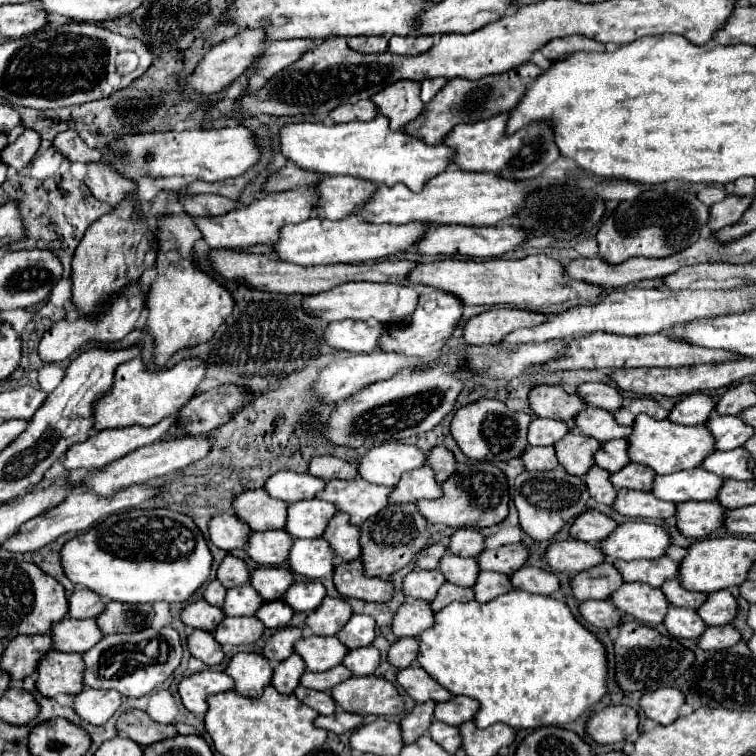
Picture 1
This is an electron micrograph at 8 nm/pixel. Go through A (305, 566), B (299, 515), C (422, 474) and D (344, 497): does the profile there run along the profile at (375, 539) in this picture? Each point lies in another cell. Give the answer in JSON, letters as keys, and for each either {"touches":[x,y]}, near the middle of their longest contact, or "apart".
{"A":"apart","B":"apart","C":{"touches":[401,502]},"D":{"touches":[373,515]}}

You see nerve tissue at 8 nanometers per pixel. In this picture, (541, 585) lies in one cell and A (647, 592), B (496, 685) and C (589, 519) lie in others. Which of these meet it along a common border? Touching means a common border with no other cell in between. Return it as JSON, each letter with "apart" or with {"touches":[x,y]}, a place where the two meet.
{"A":"apart","B":{"touches":[531,592]},"C":"apart"}

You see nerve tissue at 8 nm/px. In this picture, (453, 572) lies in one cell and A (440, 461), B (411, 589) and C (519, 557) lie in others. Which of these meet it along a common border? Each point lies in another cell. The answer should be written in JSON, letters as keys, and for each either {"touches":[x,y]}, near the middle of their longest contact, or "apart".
{"A":"apart","B":{"touches":[441,574]},"C":{"touches":[477,564]}}

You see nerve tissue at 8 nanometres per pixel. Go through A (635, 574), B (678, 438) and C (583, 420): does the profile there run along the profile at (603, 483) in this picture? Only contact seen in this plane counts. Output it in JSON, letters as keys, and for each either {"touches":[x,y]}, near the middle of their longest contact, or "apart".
{"A":"apart","B":"apart","C":"apart"}

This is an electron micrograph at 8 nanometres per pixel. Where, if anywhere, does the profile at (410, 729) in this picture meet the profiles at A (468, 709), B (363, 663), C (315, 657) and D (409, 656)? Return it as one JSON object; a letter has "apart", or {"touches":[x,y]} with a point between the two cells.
{"A":{"touches":[433,711]},"B":"apart","C":"apart","D":"apart"}

